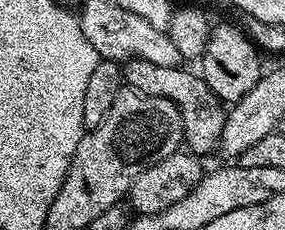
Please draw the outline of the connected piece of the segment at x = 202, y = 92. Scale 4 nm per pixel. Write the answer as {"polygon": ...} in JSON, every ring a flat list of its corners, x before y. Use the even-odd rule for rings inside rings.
{"polygon":[[132,58,122,66,122,76,129,89,138,90,148,96,167,98,177,104,178,111,182,114,184,146,189,153,195,156,215,153,224,132,227,107,210,91,208,84,200,76,190,79,181,72,179,67,164,68,138,58]]}

